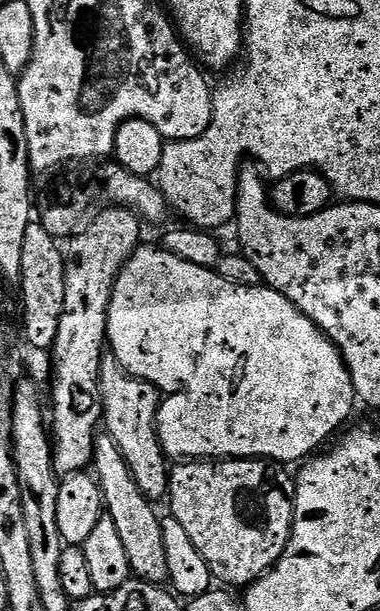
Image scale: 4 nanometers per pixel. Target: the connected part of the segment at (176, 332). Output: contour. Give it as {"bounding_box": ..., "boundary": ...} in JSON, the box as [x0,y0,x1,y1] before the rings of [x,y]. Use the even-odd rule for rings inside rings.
{"bounding_box":[106,246,357,465],"boundary":[[[139,246],[131,254],[131,260],[121,269],[107,313],[106,342],[109,344],[110,354],[115,362],[128,375],[134,375],[136,379],[150,385],[156,392],[159,390],[161,394],[167,395],[163,403],[161,399],[154,412],[155,431],[159,435],[159,444],[163,446],[164,455],[175,461],[270,459],[284,465],[292,465],[291,463],[295,462],[298,464],[314,456],[324,446],[322,443],[350,417],[351,410],[357,407],[355,390],[347,372],[347,366],[341,353],[329,341],[327,334],[317,325],[313,325],[313,321],[309,321],[309,317],[305,317],[305,313],[301,313],[301,309],[293,305],[293,301],[289,301],[271,287],[233,285],[233,281],[225,281],[225,277],[221,277],[218,270],[193,265],[173,253],[162,250],[158,246],[155,247]]]}

